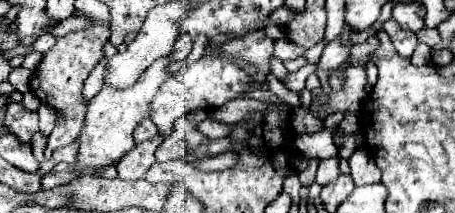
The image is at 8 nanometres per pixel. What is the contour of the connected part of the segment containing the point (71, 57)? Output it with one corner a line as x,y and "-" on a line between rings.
94,22
90,28
86,28
82,32
70,32
66,36
58,38
56,46
52,46
46,52
34,78
30,80
30,88
40,98
40,102
44,102
44,104
48,104
48,106
52,106
64,114
62,126
56,126
52,130
52,134
48,136
48,146
44,150
46,158
50,158
56,148
72,144
82,134
84,116
86,116
86,100
82,96
82,88
84,88
84,82
86,82
90,70
104,56
102,46
108,40
108,36
110,36
110,30
106,26

